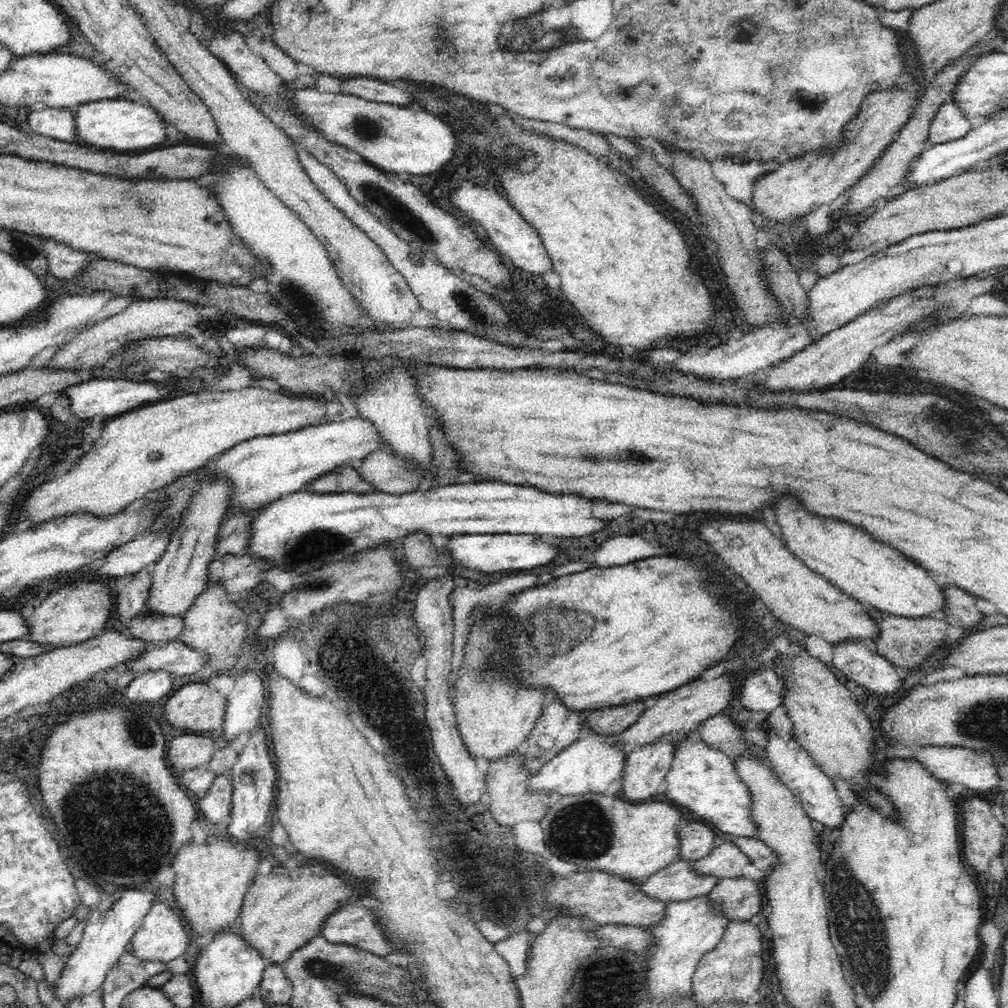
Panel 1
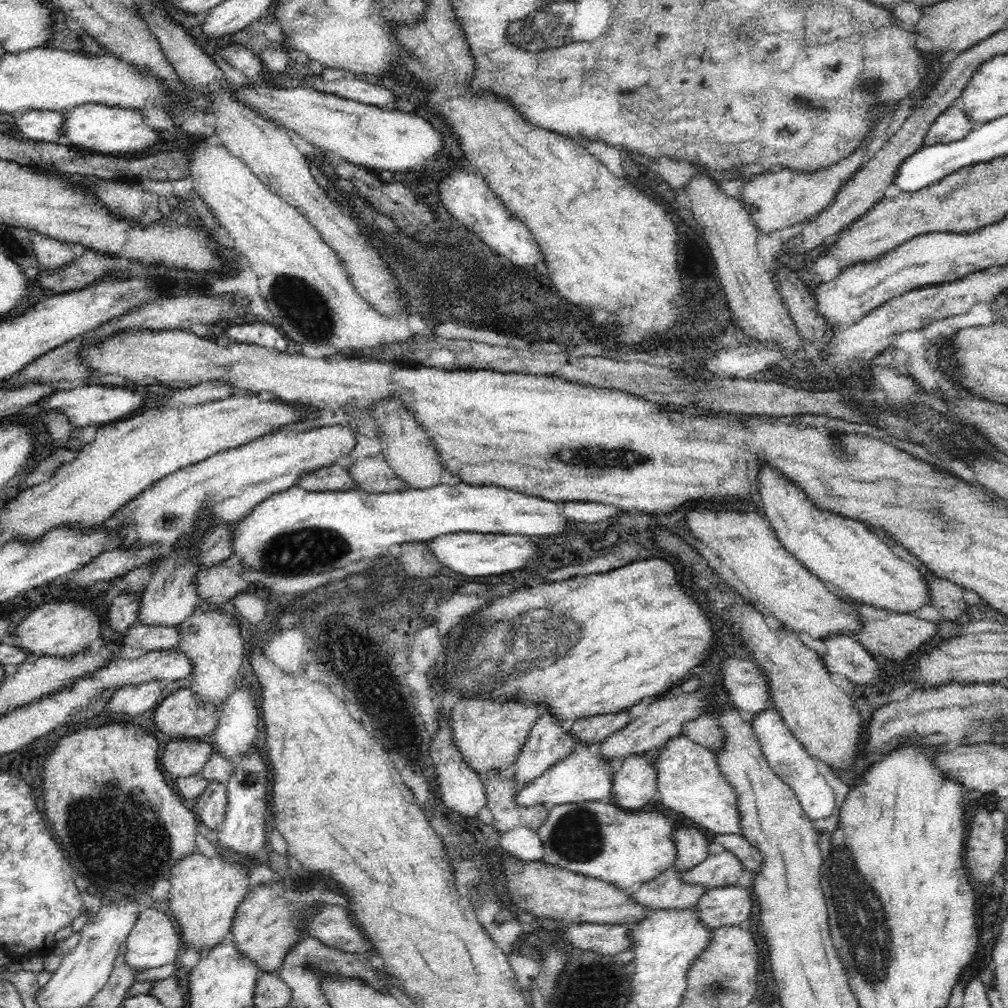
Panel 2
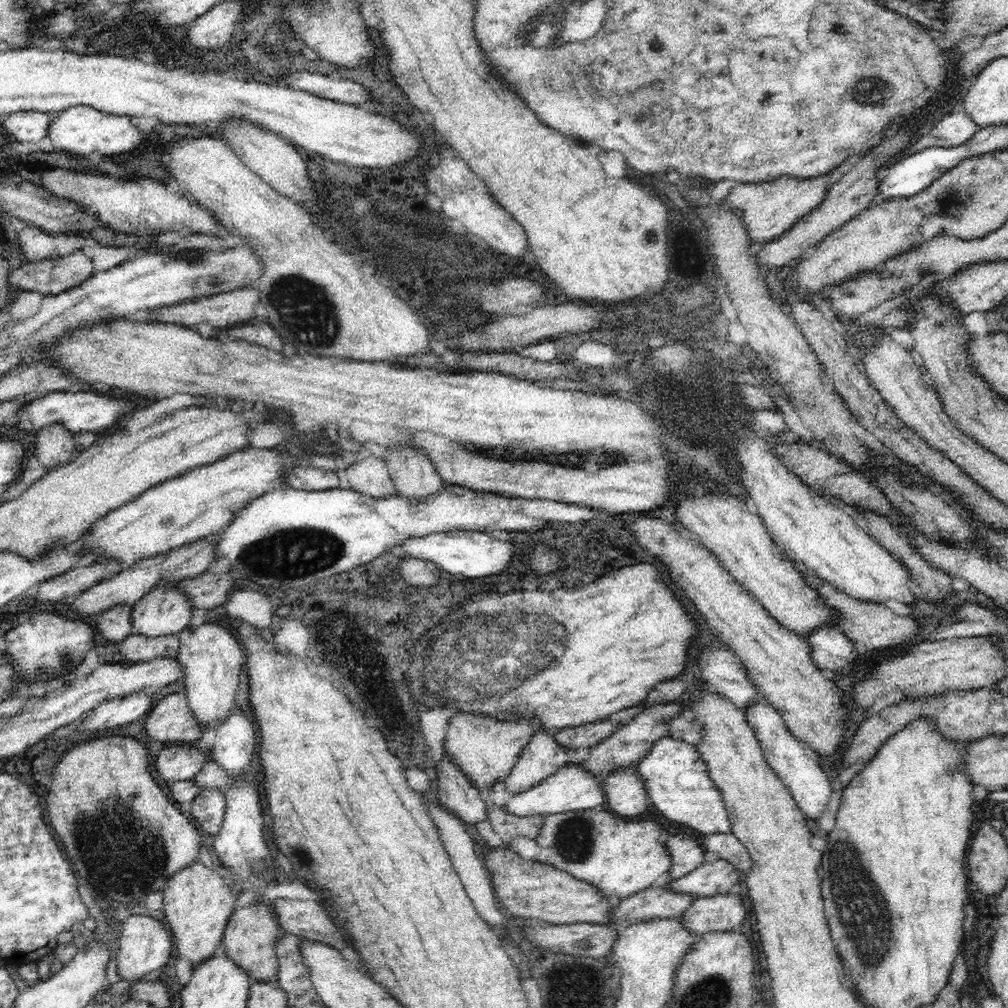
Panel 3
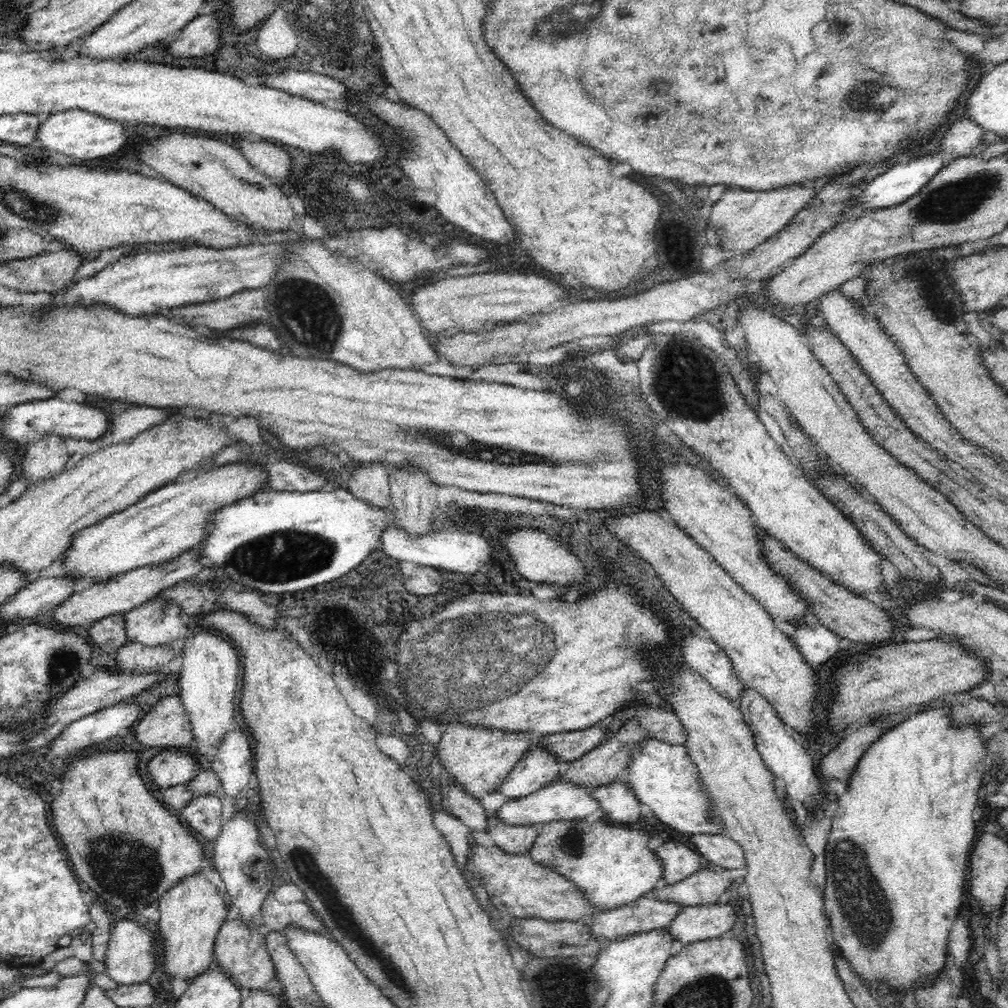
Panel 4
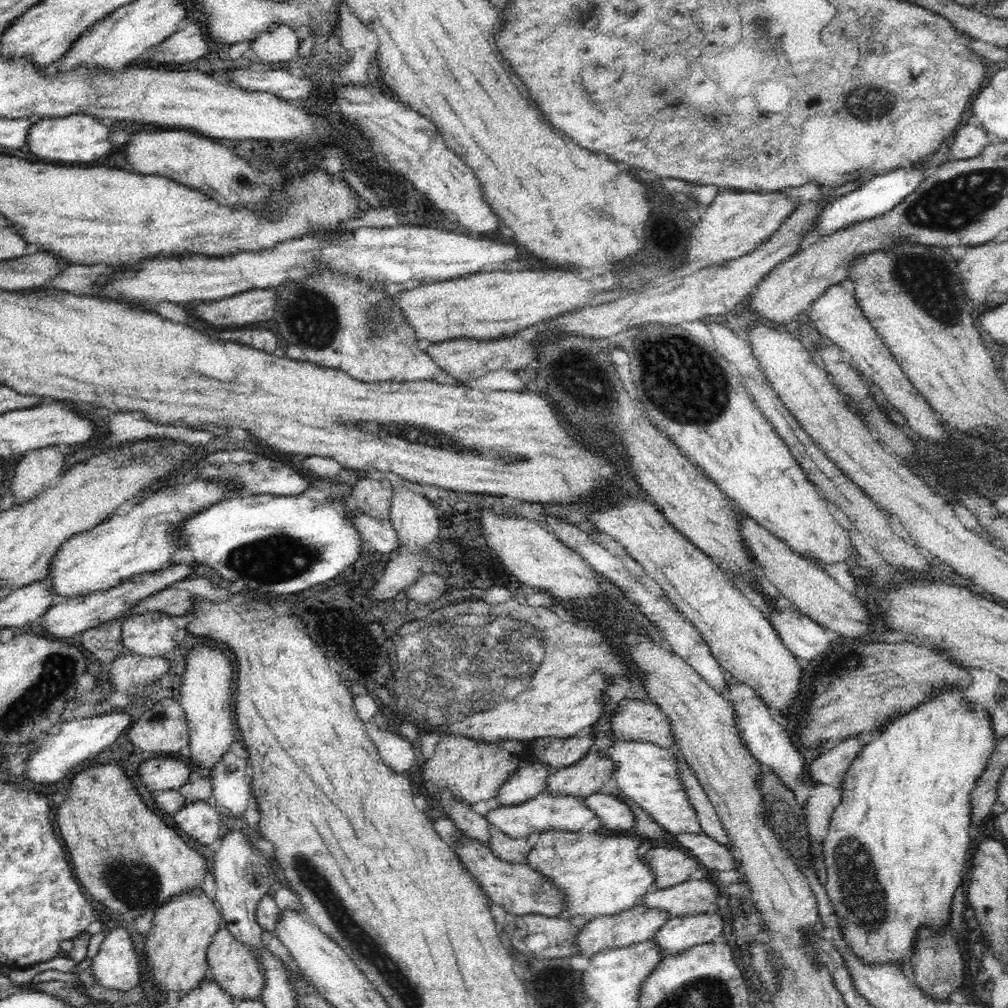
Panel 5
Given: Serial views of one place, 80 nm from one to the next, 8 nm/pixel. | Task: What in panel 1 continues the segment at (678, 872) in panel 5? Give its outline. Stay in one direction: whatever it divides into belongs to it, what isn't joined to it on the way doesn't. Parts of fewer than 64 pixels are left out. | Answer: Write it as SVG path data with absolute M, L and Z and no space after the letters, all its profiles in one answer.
M700 820L685 822L678 828L679 831L679 858L698 861L714 848L714 830L709 824Z

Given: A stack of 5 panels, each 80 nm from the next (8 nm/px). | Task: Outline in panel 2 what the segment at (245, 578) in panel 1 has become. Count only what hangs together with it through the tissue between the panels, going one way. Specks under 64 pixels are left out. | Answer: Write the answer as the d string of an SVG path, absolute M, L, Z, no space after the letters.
M241 561L231 566L218 562L214 566L202 568L198 572L198 591L202 600L222 604L237 594L248 590L248 580L243 579L243 572L248 571Z

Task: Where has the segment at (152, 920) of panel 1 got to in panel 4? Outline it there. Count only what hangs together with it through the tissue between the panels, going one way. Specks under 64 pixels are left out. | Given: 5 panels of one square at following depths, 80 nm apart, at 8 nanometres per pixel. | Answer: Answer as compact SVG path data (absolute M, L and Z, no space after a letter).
M116 920L111 928L108 938L108 947L106 957L102 962L106 965L106 974L112 978L118 985L138 984L147 982L152 970L158 964L158 950L161 949L162 957L162 939L160 939L160 948L156 944L156 934L148 930L146 926L140 926L134 920Z

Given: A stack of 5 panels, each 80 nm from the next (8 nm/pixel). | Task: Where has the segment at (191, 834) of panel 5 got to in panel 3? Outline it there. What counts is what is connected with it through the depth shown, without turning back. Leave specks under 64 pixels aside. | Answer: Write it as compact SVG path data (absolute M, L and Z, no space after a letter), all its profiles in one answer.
M219 788L202 789L200 794L188 804L194 823L206 832L216 836L225 817L227 799Z

